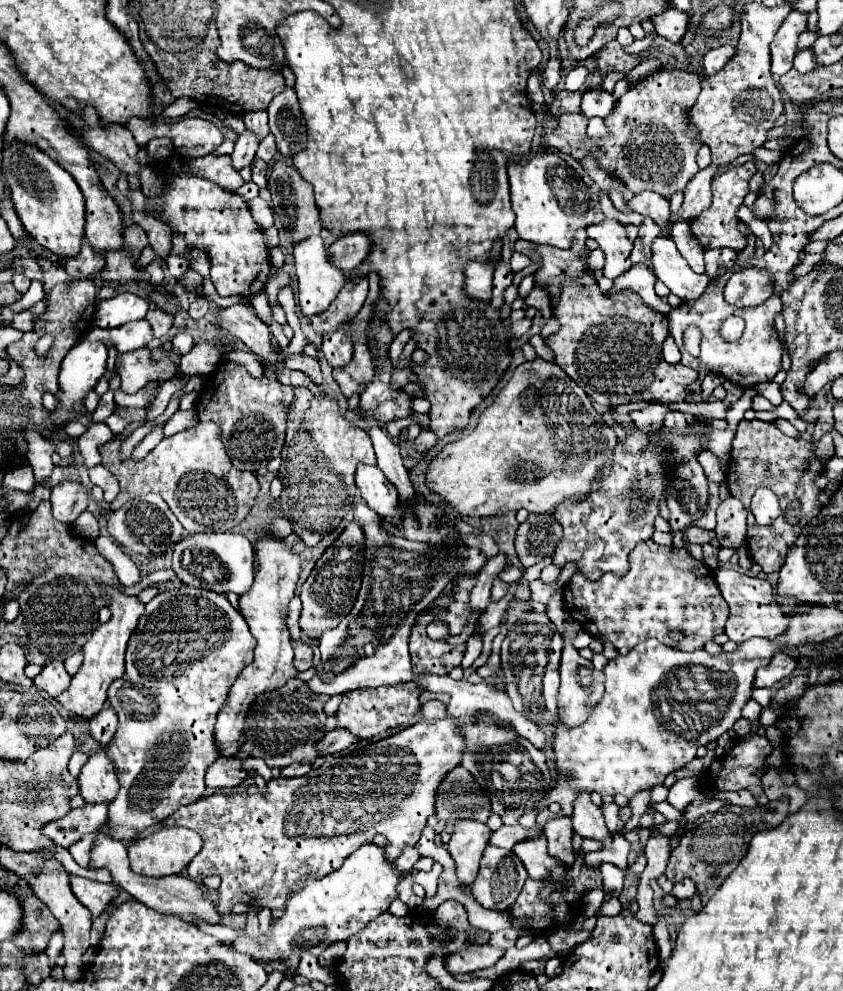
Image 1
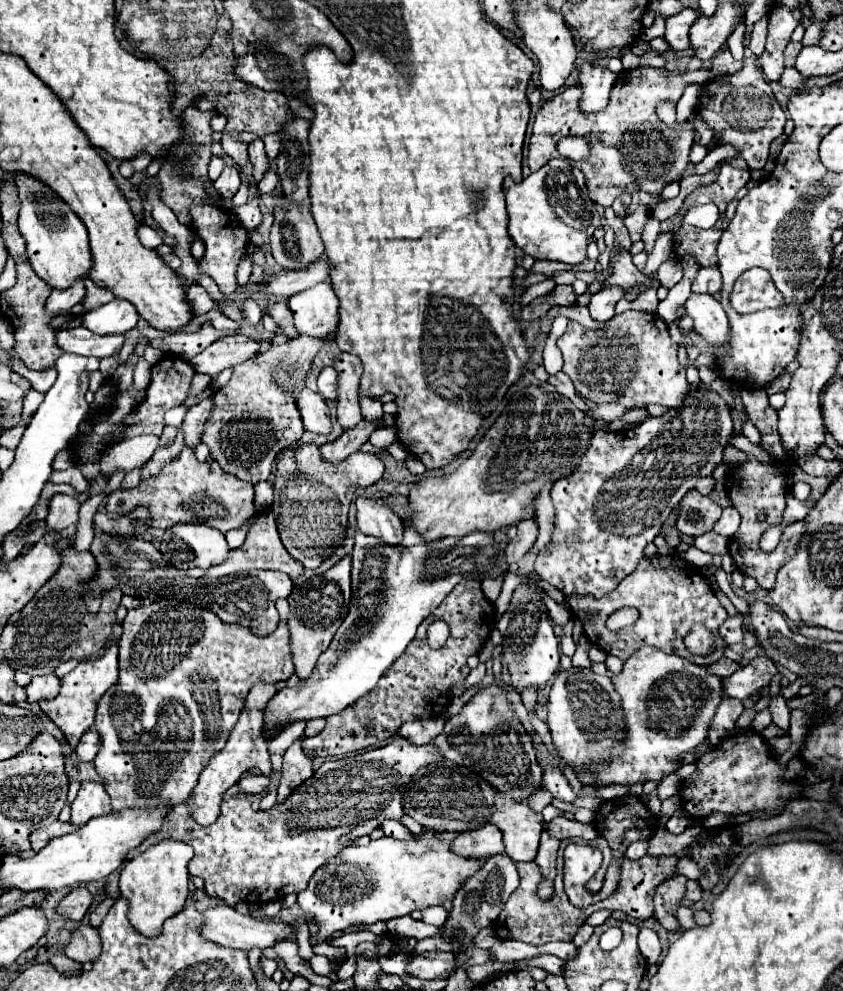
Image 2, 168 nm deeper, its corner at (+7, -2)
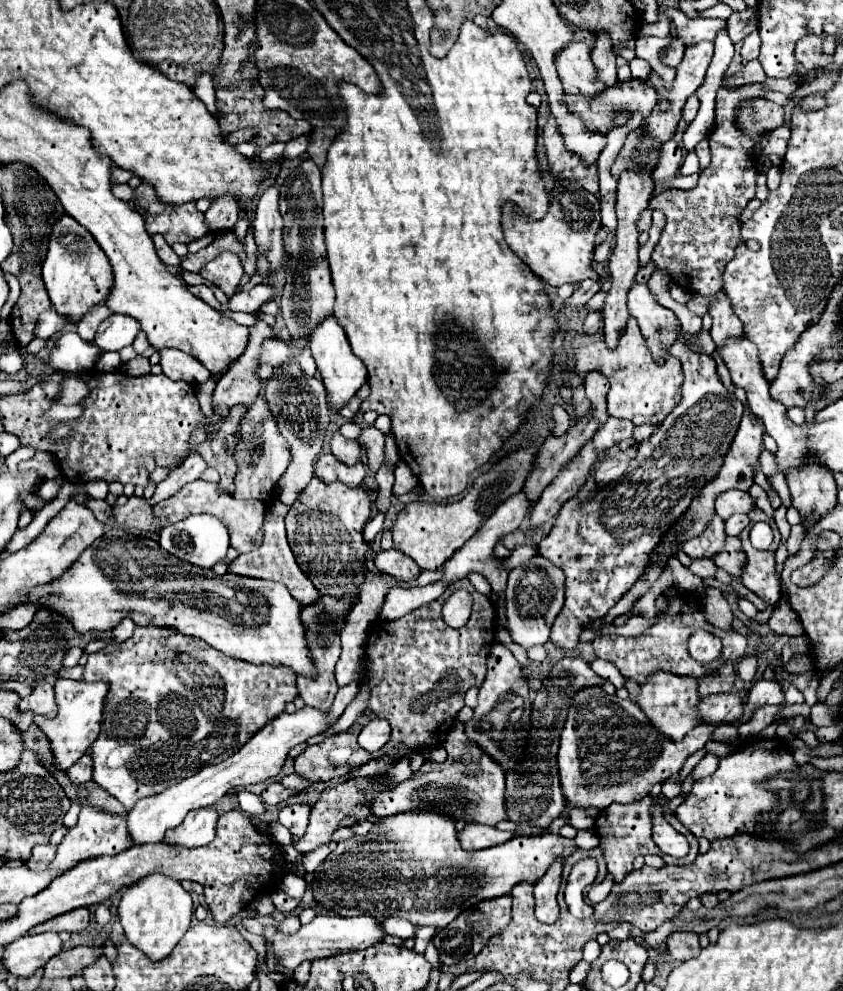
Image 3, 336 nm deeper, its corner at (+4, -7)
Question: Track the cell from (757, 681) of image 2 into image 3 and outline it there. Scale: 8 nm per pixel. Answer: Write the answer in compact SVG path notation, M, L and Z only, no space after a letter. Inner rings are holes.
M738 689L738 691L730 691L730 693L716 693L716 695L704 697L698 703L702 721L704 723L720 723L720 721L736 719L746 695L748 695L746 689Z

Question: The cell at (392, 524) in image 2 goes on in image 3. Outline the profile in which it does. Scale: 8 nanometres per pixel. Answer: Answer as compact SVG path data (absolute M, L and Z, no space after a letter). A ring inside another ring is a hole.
M380 549L374 553L374 565L378 567L380 573L388 573L400 581L410 581L414 577L420 575L420 567L414 563L414 559L410 561L408 555L404 555L398 549Z

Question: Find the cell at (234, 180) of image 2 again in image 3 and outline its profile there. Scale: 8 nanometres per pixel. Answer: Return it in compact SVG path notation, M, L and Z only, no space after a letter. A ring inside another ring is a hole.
M220 195L218 199L212 201L212 205L204 213L204 217L206 217L206 223L210 225L212 231L222 233L222 231L234 229L234 223L238 221L240 211L242 211L242 207L240 207L240 203L238 203L236 197Z

